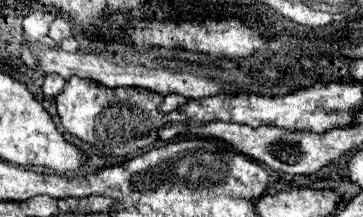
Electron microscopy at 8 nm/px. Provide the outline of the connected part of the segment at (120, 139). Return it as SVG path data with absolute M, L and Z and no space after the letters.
M70 77L64 89L56 95L58 117L68 133L108 151L110 155L120 155L120 157L138 155L140 151L152 147L158 141L160 127L184 121L184 115L178 111L162 115L158 111L162 101L164 95L152 93L148 89L140 89L140 87L110 89L80 77Z

